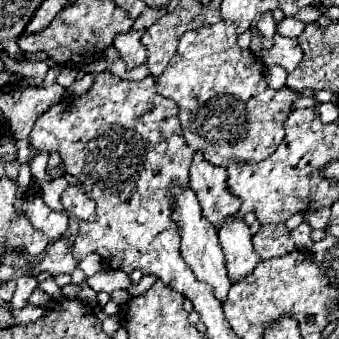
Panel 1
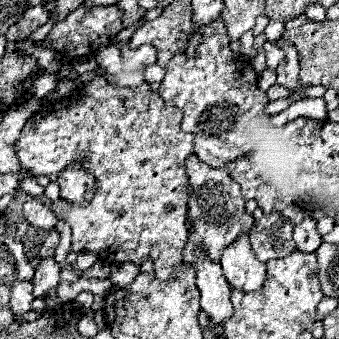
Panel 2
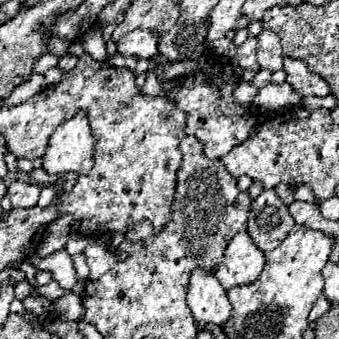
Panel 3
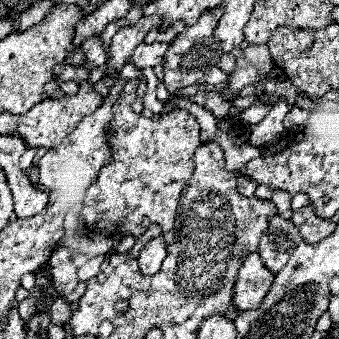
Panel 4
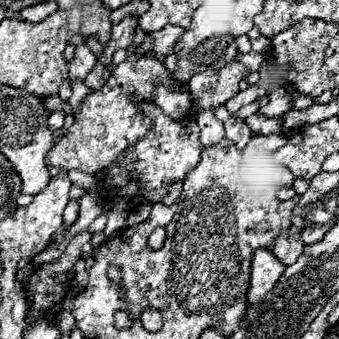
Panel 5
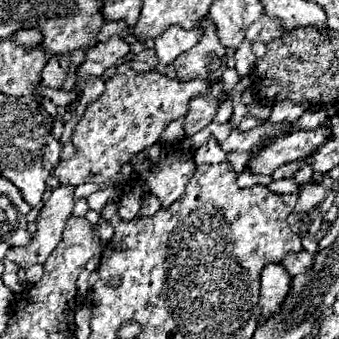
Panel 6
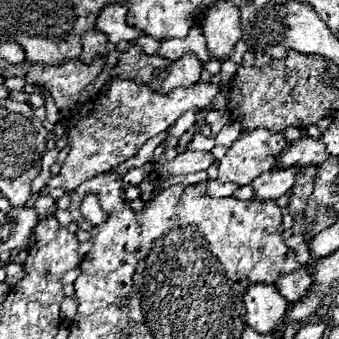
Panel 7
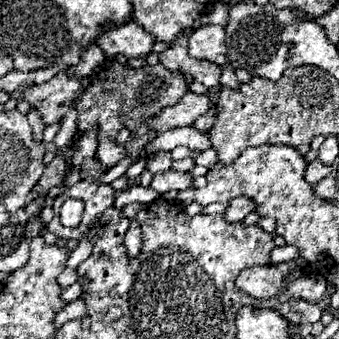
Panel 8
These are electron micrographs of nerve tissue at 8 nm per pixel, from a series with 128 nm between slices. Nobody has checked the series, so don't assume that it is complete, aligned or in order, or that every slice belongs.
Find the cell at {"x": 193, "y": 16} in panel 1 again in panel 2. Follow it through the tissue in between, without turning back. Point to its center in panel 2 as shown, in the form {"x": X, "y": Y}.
{"x": 171, "y": 33}

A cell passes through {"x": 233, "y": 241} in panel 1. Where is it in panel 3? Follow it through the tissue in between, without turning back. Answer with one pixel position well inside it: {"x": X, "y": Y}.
{"x": 244, "y": 261}

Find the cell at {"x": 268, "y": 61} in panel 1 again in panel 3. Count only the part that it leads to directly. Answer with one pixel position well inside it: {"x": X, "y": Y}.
{"x": 302, "y": 79}

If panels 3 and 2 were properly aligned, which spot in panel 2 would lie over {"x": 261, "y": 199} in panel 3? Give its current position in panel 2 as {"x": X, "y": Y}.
{"x": 269, "y": 213}

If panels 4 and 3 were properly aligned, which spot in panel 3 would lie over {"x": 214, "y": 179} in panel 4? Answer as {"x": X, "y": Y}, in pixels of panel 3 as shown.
{"x": 205, "y": 165}

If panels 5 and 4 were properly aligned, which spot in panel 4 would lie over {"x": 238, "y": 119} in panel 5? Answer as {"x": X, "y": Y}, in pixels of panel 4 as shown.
{"x": 229, "y": 131}

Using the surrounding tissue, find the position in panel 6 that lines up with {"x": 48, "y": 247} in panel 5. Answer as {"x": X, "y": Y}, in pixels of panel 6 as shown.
{"x": 53, "y": 262}

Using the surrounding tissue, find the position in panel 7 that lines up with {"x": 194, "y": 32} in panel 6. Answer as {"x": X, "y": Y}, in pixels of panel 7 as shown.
{"x": 182, "y": 41}

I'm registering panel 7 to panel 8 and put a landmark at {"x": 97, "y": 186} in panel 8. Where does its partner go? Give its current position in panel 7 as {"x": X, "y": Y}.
{"x": 106, "y": 174}

